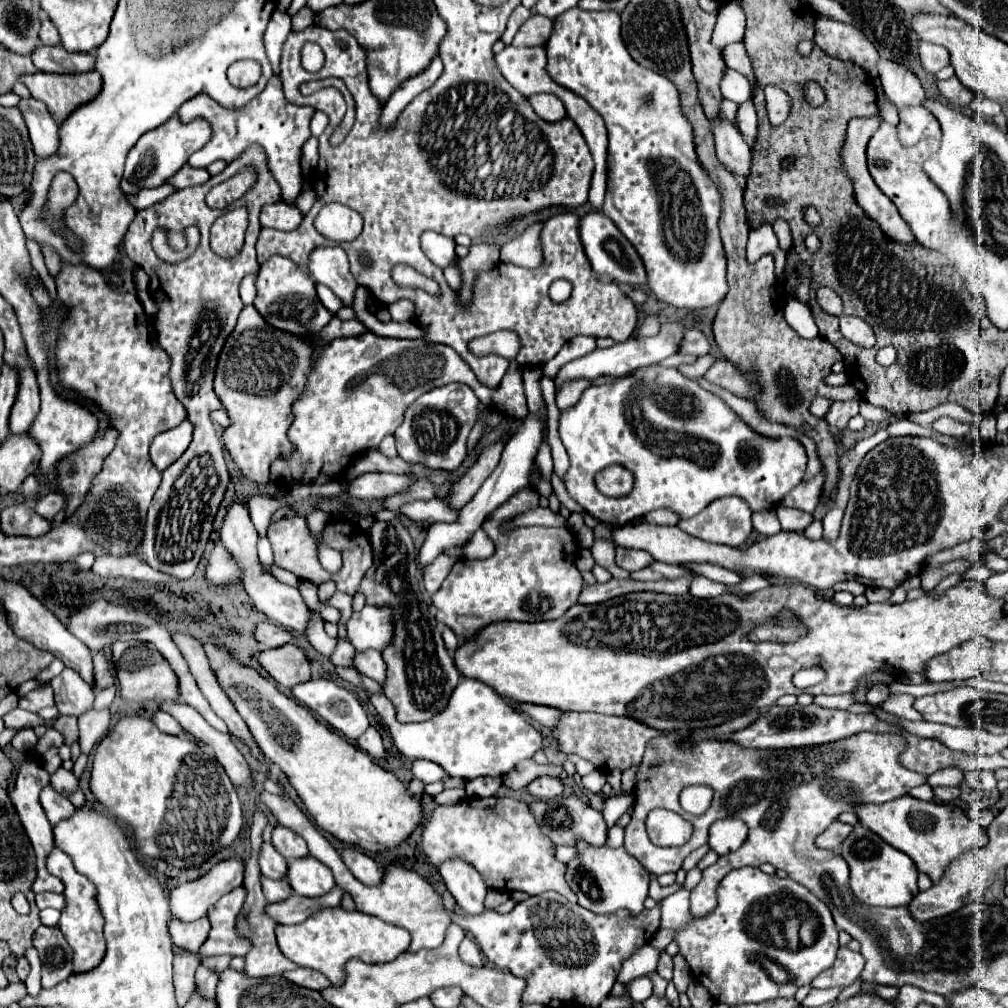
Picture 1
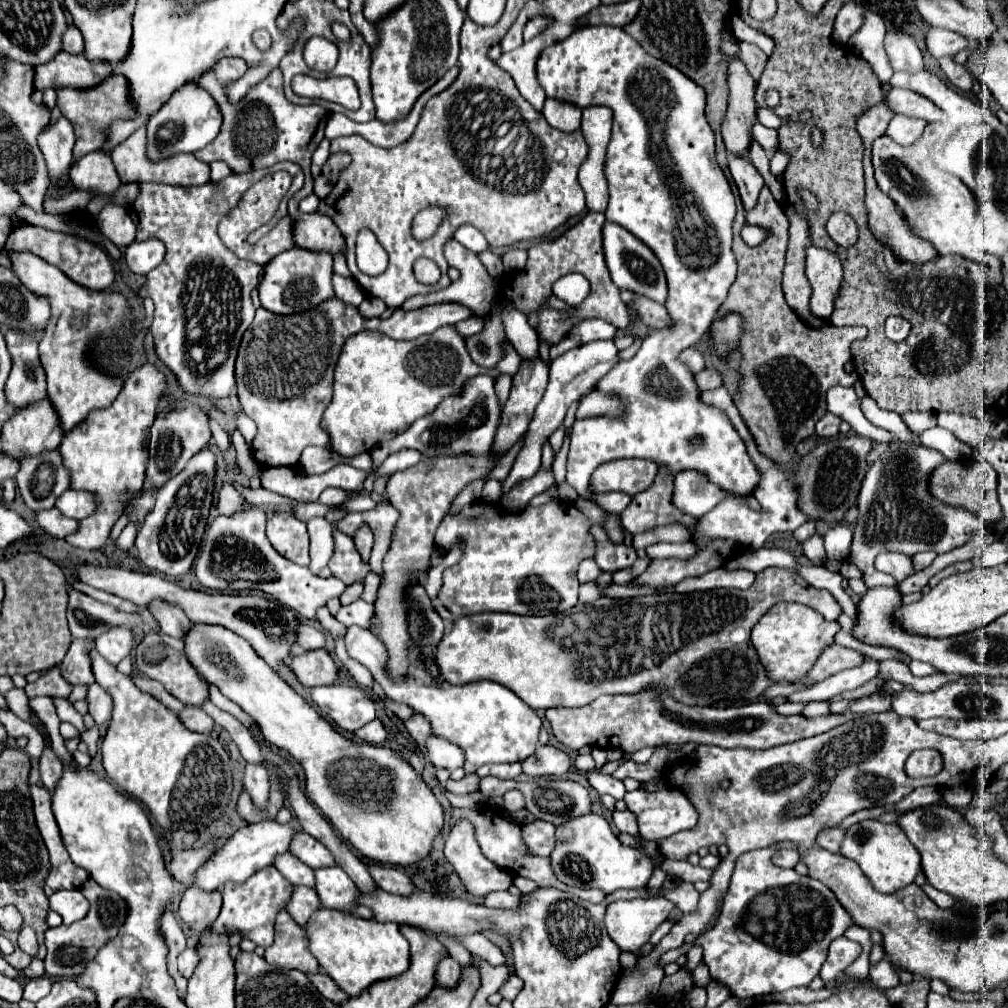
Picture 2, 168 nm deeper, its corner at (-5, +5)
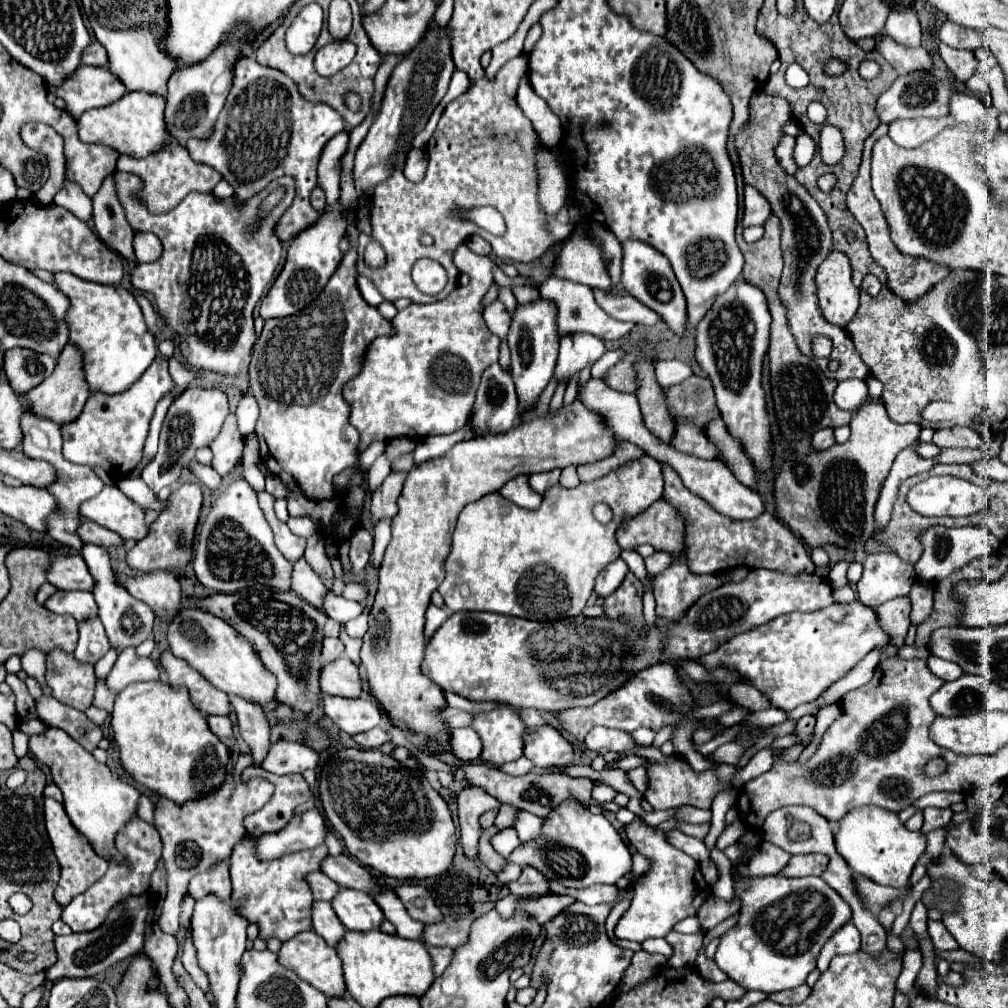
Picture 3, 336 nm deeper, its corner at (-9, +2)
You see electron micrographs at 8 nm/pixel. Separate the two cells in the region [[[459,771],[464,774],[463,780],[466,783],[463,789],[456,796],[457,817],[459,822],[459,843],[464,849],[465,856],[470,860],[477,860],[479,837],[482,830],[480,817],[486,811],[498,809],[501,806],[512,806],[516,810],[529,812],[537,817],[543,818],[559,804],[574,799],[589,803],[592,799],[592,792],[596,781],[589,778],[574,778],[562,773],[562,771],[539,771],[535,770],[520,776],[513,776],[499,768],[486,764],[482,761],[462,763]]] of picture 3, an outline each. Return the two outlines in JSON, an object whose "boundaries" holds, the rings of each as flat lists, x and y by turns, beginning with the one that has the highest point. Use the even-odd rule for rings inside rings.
{"boundaries":[[[482,761,462,763,459,771,464,774,463,780,466,785,475,784,485,789,485,792,500,801,502,806,512,806,516,810,523,810,523,812,529,812,540,818,546,817,549,812,552,812,559,804,564,804,566,800,574,799,582,804,589,803,592,799,594,784,596,784,593,779,574,778,555,770,535,770,520,776,513,776]],[[475,784,464,786,456,797,458,825,460,826,459,843,467,858,477,860,477,846,482,833,480,817,486,811,500,808,502,803]]]}

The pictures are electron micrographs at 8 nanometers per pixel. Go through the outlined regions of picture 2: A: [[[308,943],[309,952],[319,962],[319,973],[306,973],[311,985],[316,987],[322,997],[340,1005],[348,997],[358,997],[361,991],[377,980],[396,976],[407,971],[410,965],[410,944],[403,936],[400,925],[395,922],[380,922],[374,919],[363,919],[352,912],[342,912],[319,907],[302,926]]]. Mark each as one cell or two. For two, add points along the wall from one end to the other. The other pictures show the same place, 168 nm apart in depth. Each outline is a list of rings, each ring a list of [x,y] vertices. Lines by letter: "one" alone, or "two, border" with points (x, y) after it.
A: two, border (320, 971), (326, 973), (348, 996)

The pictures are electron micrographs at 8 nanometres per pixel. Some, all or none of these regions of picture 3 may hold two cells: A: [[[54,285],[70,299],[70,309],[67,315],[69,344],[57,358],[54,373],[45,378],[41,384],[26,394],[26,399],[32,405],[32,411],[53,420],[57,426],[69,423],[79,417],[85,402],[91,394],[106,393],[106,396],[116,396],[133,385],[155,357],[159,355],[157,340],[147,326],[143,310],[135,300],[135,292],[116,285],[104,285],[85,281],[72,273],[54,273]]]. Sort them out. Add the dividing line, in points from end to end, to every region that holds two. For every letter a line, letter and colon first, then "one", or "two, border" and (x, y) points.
A: two, border (69, 343), (81, 353), (82, 375), (91, 393)

